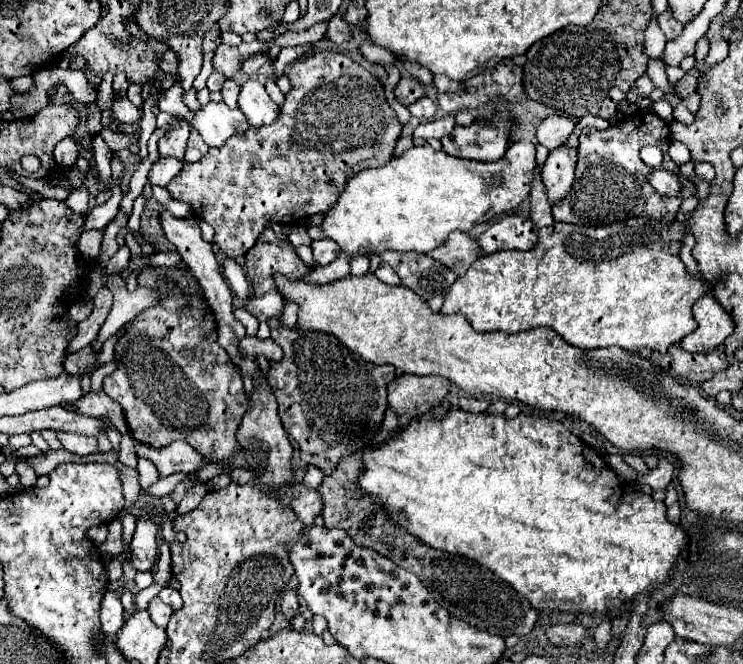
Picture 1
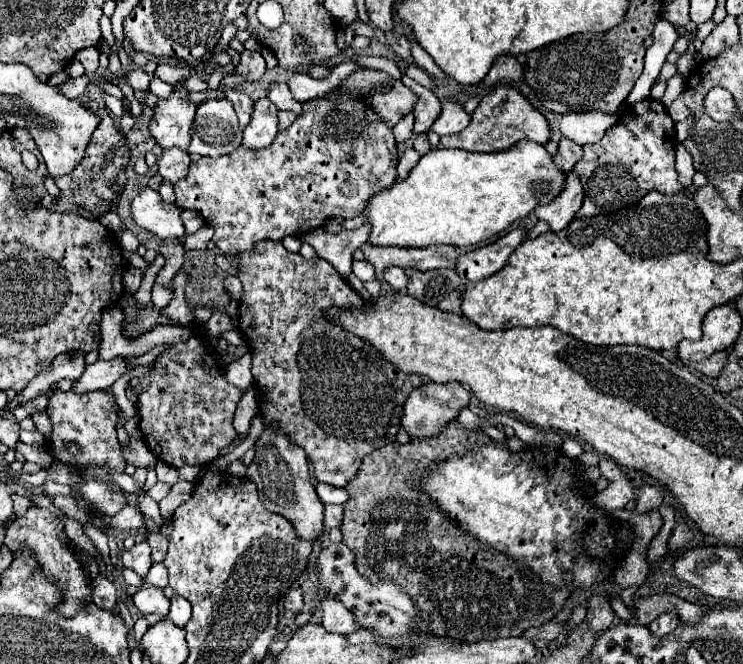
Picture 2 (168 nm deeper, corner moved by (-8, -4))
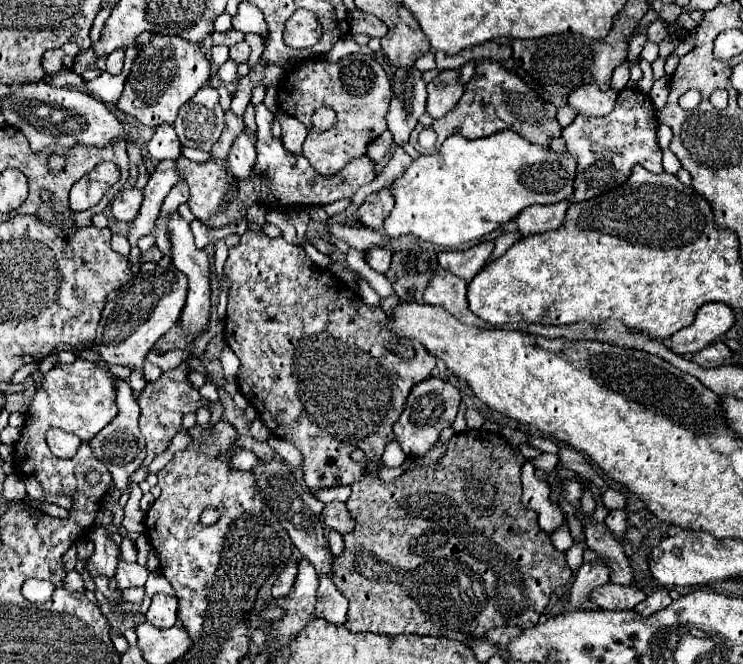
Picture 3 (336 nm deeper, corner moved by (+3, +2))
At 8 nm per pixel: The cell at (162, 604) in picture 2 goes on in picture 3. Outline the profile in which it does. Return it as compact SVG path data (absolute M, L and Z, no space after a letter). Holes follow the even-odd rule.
M121 560L121 566L117 568L117 574L115 574L117 586L121 590L145 586L147 576L149 576L149 570L145 566L141 566L141 564L127 564L125 560Z

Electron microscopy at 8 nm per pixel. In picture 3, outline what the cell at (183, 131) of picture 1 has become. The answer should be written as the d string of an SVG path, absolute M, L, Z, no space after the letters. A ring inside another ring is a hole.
M153 36L153 42L139 50L139 56L125 80L125 90L117 108L149 128L173 124L177 112L209 80L209 60L199 44L189 44L177 36Z

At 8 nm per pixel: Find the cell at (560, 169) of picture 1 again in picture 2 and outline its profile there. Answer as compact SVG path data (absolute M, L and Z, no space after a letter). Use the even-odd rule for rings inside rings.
M570 172L562 194L558 198L554 198L548 206L538 206L534 210L534 214L538 220L546 222L552 232L560 232L574 220L576 212L582 206L582 198L584 198L584 192L582 192L578 174Z

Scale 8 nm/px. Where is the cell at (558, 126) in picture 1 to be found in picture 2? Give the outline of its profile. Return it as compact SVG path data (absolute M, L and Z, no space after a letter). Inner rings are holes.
M598 110L564 114L560 120L562 136L584 146L588 142L598 142L608 128L618 122L616 114L600 114Z

